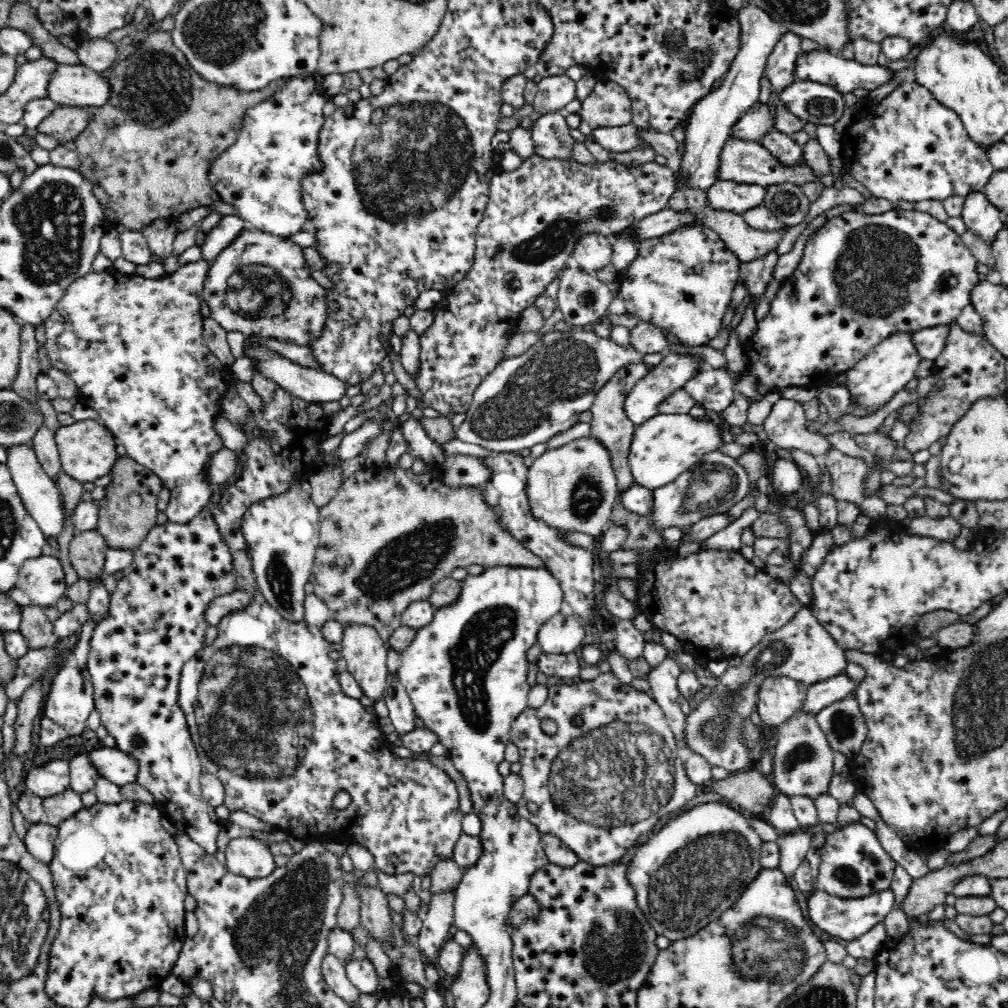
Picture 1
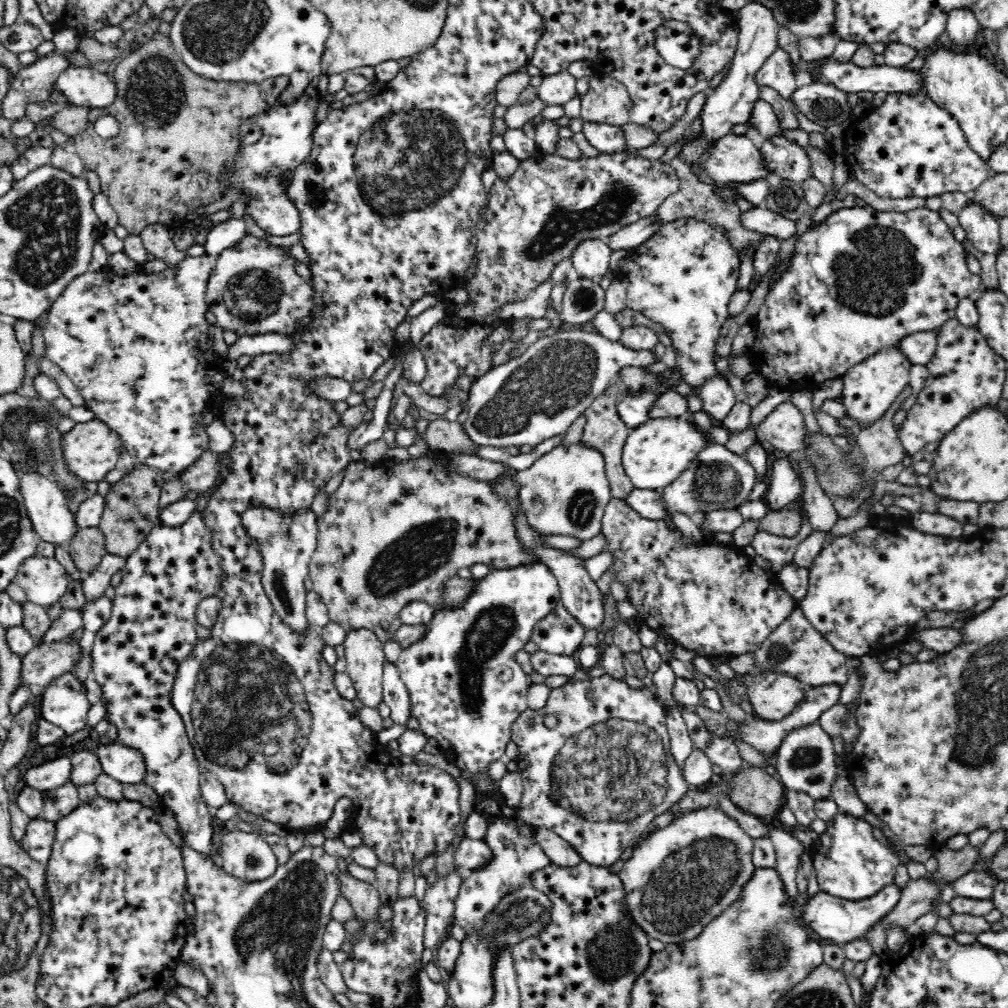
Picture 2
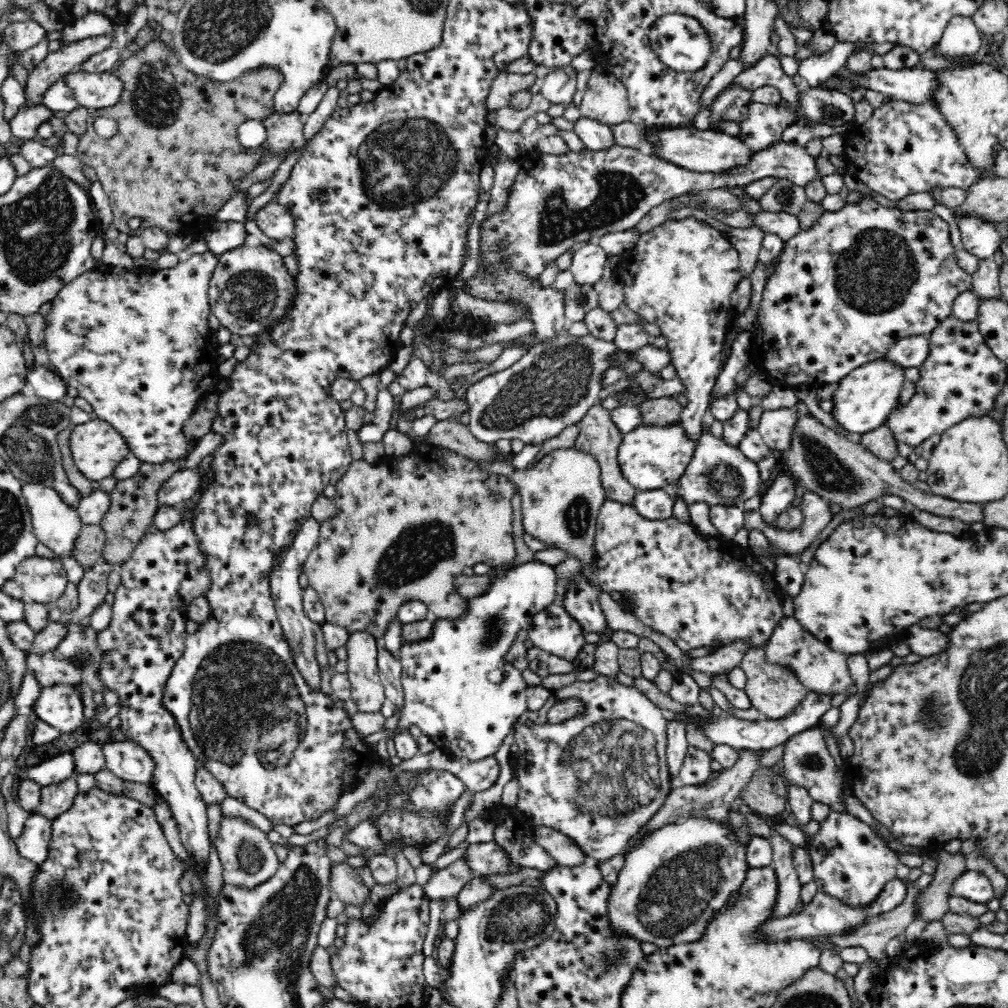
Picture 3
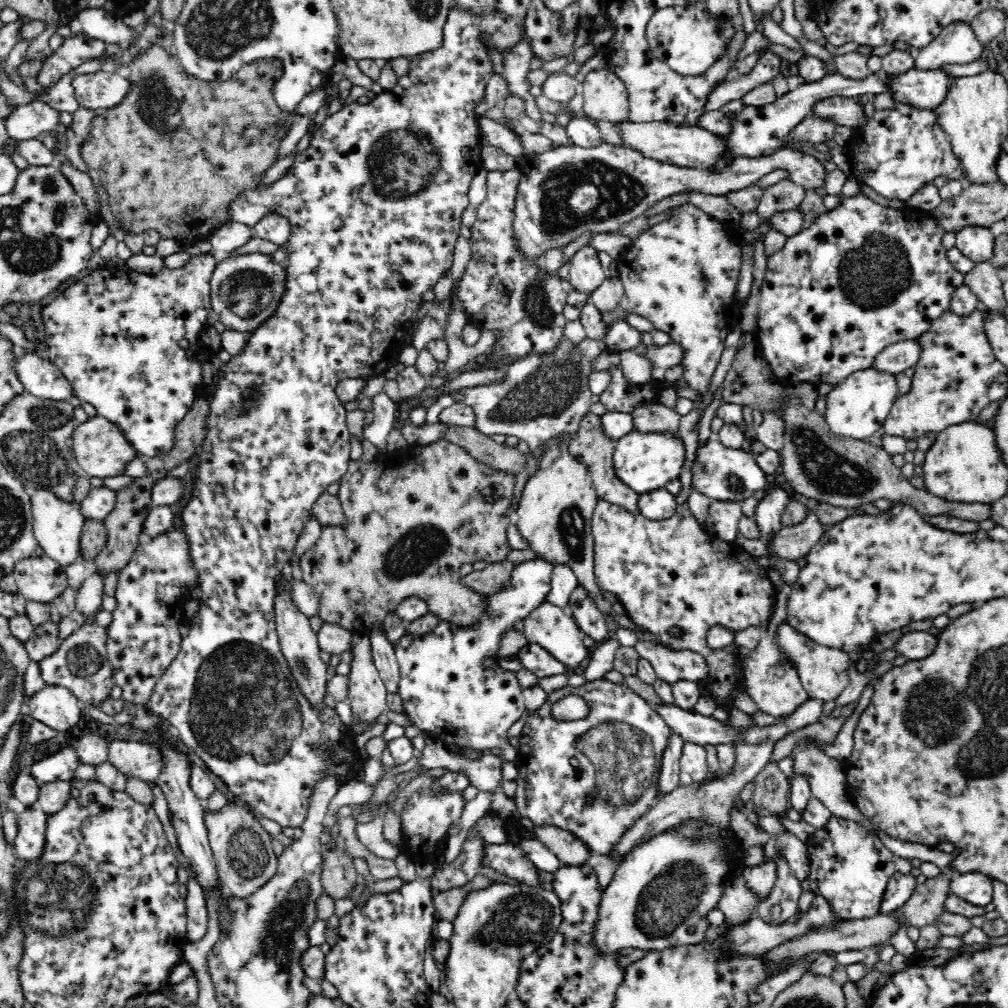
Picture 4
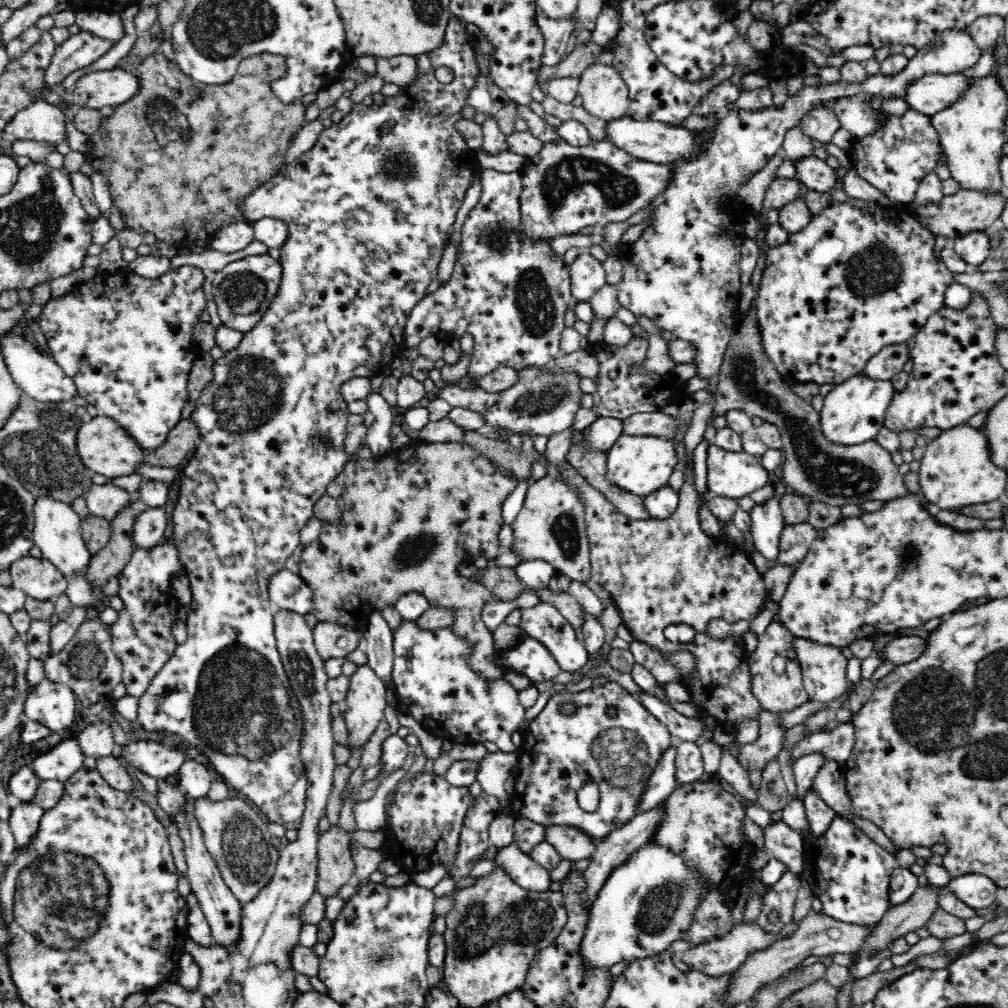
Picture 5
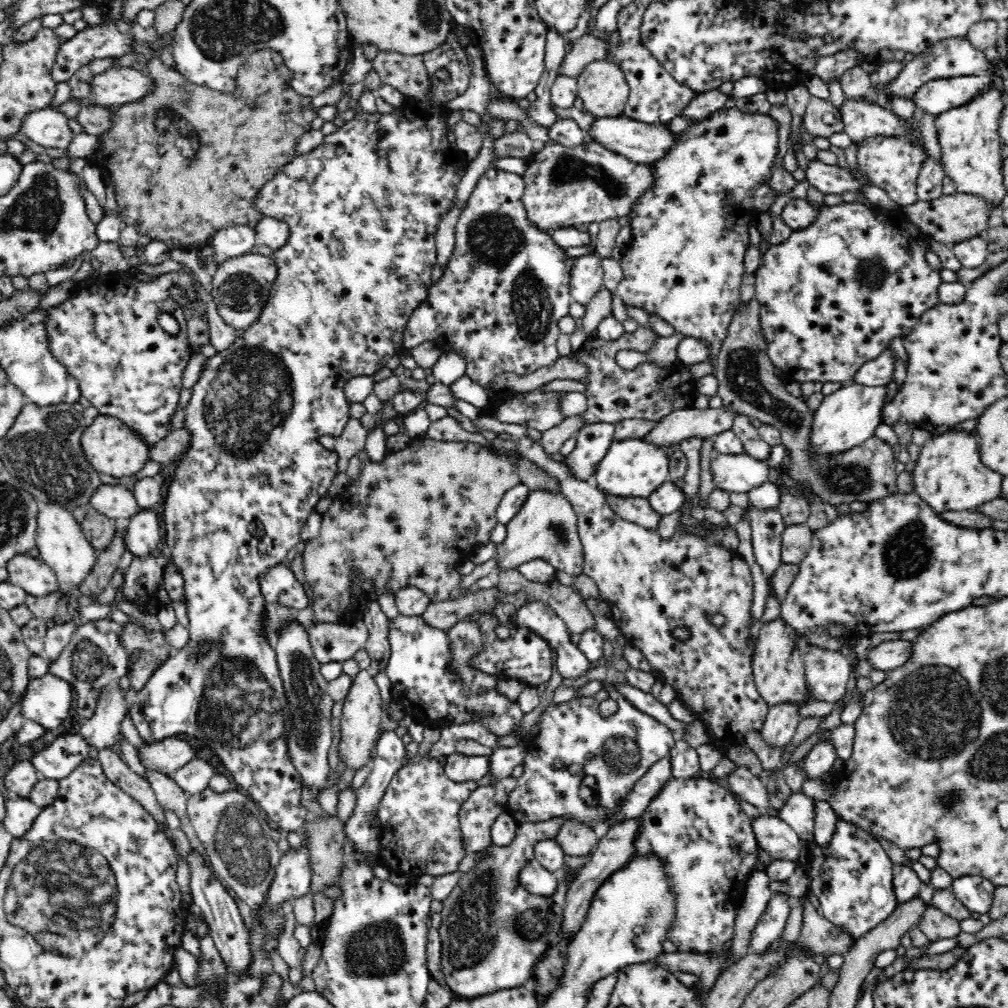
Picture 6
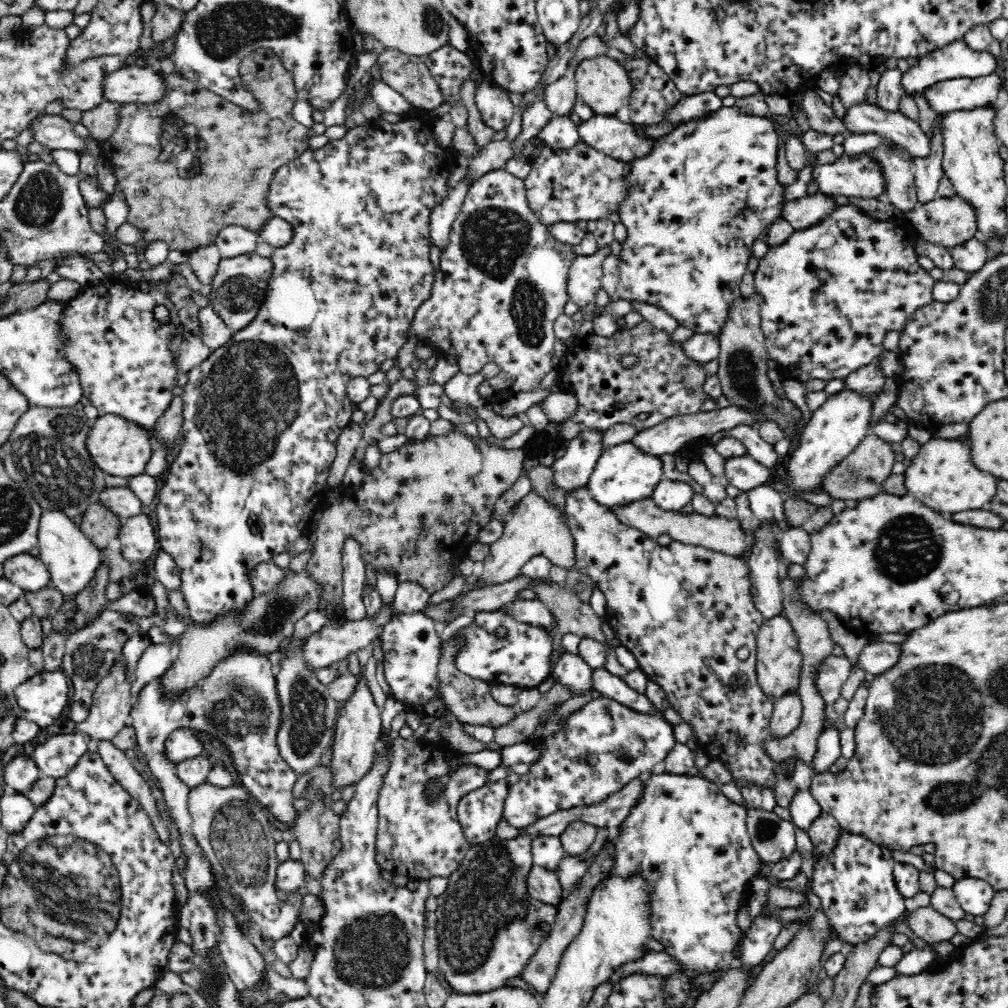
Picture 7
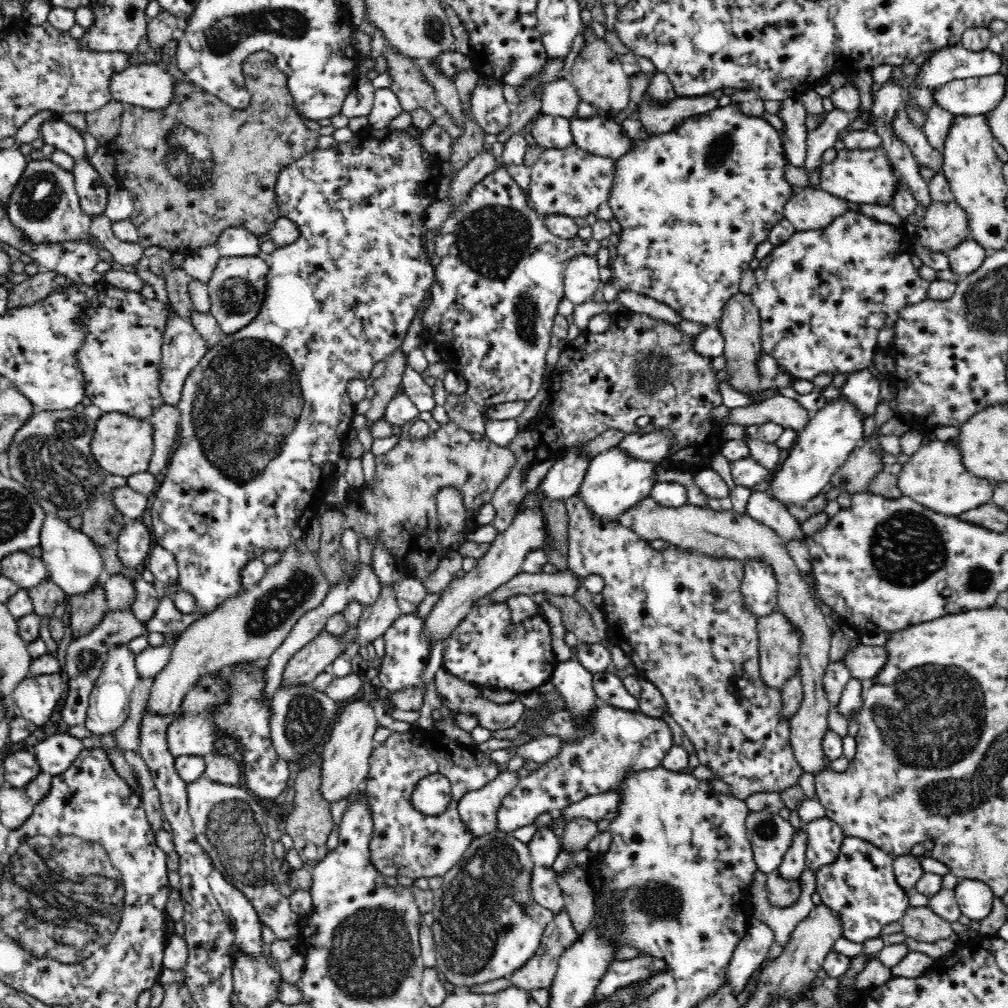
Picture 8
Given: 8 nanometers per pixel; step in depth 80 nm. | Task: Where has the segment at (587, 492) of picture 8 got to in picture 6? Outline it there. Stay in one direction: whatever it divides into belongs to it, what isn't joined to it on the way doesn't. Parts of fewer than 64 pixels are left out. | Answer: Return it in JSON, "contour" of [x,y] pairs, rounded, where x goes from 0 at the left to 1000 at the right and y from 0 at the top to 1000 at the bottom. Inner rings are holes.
{"contour":[[[639,436],[609,438],[591,462],[587,478],[601,493],[635,493],[642,495],[655,481],[664,476],[661,447]]]}

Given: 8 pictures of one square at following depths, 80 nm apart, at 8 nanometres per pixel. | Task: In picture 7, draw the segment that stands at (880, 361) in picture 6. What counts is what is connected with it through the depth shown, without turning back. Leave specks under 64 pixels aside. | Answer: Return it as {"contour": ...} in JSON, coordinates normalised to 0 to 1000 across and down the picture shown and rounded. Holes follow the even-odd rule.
{"contour":[[[867,359],[844,369],[837,377],[837,385],[851,390],[855,394],[861,394],[866,399],[872,389],[875,389],[878,374]]]}

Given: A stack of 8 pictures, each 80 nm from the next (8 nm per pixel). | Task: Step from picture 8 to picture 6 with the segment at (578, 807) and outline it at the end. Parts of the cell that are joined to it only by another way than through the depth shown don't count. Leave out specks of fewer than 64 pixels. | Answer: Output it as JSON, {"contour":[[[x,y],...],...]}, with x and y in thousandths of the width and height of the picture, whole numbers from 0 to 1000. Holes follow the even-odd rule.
{"contour":[[[660,751],[653,754],[651,758],[648,758],[642,764],[642,767],[637,772],[633,772],[627,783],[623,784],[623,788],[611,796],[610,806],[600,811],[596,816],[602,817],[604,821],[607,821],[611,817],[621,815],[621,813],[635,811],[641,805],[645,794],[659,780],[659,774],[667,771],[665,752]],[[551,811],[534,816],[515,817],[513,828],[504,839],[494,839],[486,835],[484,839],[480,839],[480,843],[469,845],[474,849],[474,853],[464,865],[452,865],[455,868],[453,877],[444,890],[438,893],[438,917],[435,925],[438,933],[438,963],[443,977],[454,989],[474,990],[500,980],[512,980],[520,976],[520,973],[526,970],[528,957],[552,933],[552,927],[558,919],[558,903],[563,883],[575,861],[559,859],[554,865],[556,874],[553,884],[546,891],[526,887],[516,877],[515,865],[530,851],[531,837],[536,833],[551,830],[563,813],[567,813]]]}

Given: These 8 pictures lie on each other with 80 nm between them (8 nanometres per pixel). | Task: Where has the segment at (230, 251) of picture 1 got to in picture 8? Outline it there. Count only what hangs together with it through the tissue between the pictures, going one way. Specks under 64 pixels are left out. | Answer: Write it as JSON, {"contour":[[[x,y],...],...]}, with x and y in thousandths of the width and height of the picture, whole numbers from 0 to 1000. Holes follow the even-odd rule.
{"contour":[[[259,254],[220,255],[216,260],[205,287],[209,298],[207,311],[222,333],[238,328],[253,316],[264,294],[266,270],[266,262]]]}

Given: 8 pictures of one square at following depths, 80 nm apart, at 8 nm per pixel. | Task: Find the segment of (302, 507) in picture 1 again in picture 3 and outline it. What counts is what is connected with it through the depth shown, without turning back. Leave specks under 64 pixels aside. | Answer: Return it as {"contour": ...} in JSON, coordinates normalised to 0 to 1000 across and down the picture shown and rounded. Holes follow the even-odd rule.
{"contour":[[[308,512],[305,515],[302,515],[297,520],[294,532],[292,533],[289,542],[286,543],[284,547],[280,547],[277,553],[273,554],[273,561],[269,567],[269,586],[270,593],[273,597],[274,611],[276,612],[278,622],[280,622],[280,630],[282,630],[282,634],[284,634],[284,638],[286,638],[286,642],[288,642],[288,648],[290,648],[290,651],[288,652],[290,652],[290,656],[292,656],[294,664],[296,664],[297,671],[300,671],[302,676],[304,676],[304,680],[313,687],[315,687],[318,683],[319,663],[317,658],[313,655],[313,633],[310,626],[311,617],[304,611],[304,608],[300,603],[300,581],[296,578],[296,571],[300,569],[300,562],[302,562],[302,558],[304,558],[306,550],[308,550],[308,547],[313,542],[313,540],[315,540],[317,530],[316,524],[317,518],[313,514]]]}

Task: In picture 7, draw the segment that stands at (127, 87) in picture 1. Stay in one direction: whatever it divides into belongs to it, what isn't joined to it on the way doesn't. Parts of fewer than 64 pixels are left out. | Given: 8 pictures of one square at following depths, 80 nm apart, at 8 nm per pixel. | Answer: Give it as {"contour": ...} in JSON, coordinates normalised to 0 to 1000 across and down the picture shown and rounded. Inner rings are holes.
{"contour":[[[257,48],[243,56],[237,72],[250,97],[250,110],[239,108],[179,73],[161,73],[165,93],[158,102],[120,104],[118,124],[109,136],[114,149],[108,159],[114,169],[114,188],[123,192],[129,205],[126,220],[137,226],[142,246],[151,240],[163,240],[168,249],[196,247],[213,243],[220,226],[238,224],[257,233],[268,217],[274,216],[266,205],[269,179],[279,165],[308,148],[306,139],[313,132],[290,116],[295,100],[290,73],[270,49]]]}

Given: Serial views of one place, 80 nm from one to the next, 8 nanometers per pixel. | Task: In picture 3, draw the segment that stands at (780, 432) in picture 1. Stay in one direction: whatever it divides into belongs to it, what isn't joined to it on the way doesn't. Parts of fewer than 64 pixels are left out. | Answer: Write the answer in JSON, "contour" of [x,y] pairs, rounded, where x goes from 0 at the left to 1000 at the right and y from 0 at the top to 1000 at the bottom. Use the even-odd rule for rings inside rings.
{"contour":[[[776,404],[756,409],[751,423],[756,437],[772,450],[784,442],[784,431],[788,427],[791,405]]]}

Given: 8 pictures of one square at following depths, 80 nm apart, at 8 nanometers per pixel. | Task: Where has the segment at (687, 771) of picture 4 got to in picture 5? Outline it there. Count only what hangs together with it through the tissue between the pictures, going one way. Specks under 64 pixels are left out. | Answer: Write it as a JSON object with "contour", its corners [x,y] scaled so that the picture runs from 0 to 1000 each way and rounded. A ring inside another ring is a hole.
{"contour":[[[667,732],[667,741],[671,744],[671,774],[676,778],[694,775],[698,770],[698,756],[692,738]]]}

